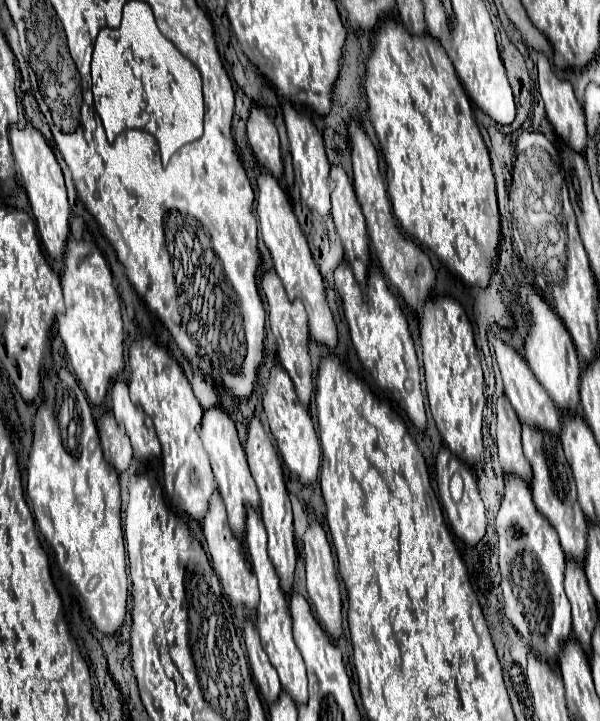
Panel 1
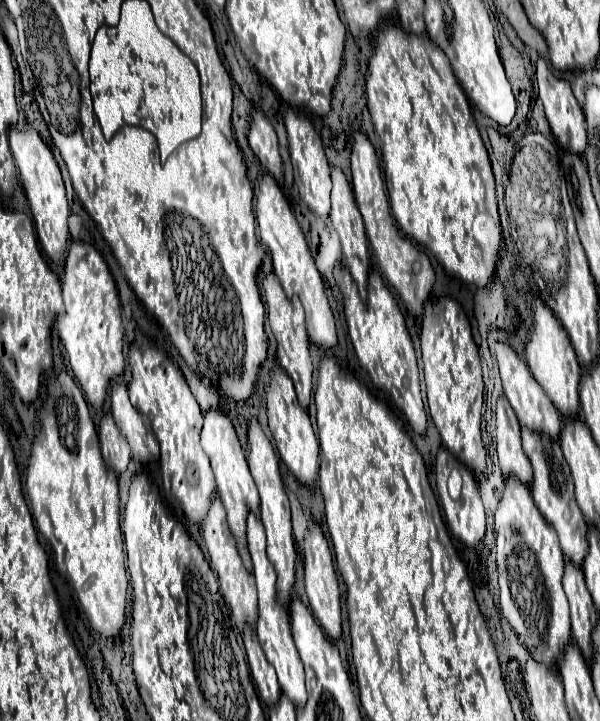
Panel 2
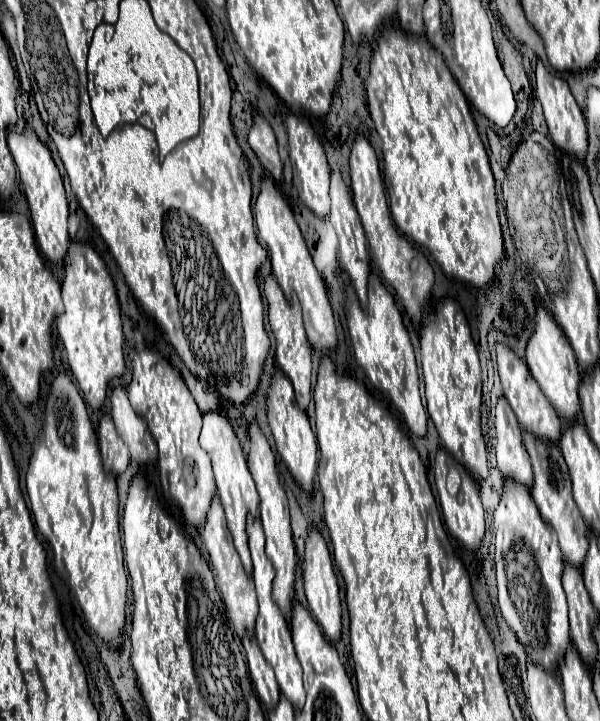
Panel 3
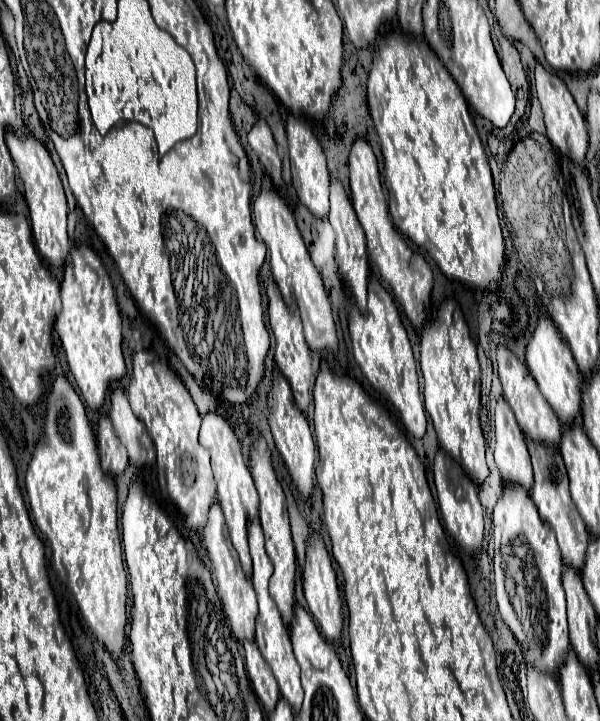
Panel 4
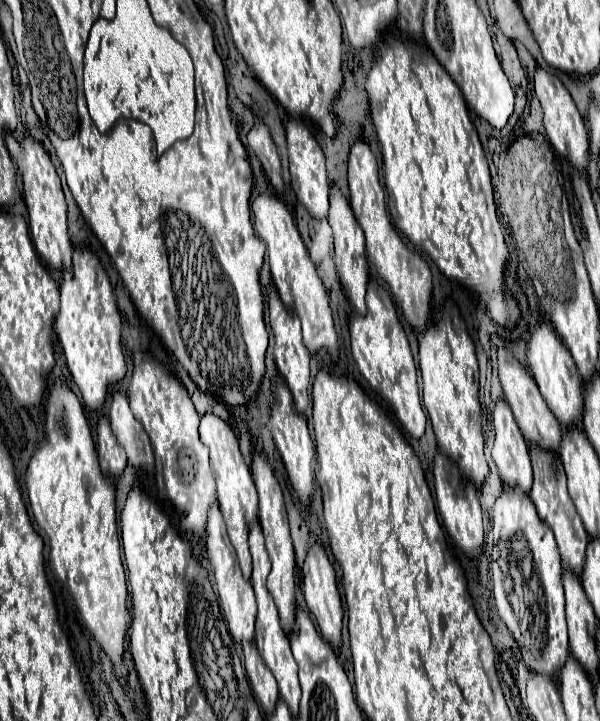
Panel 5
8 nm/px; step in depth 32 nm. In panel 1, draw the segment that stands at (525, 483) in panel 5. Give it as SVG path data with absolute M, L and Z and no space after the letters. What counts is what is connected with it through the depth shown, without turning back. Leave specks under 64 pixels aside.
M506 396L496 400L496 448L504 474L516 474L524 482L530 482L532 468L522 454L520 422Z

